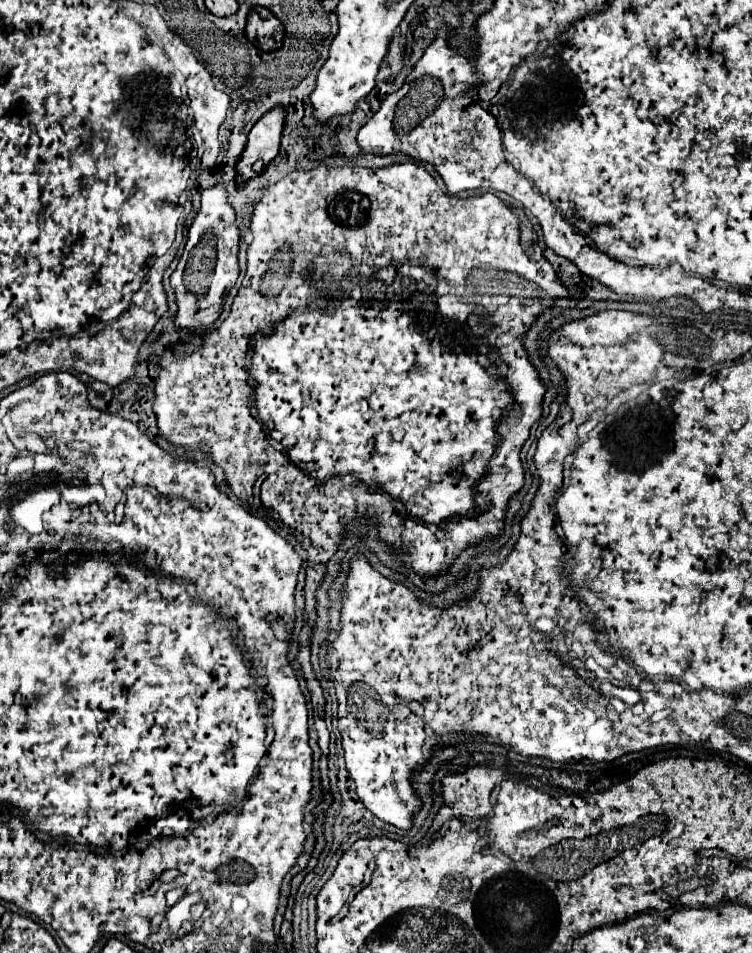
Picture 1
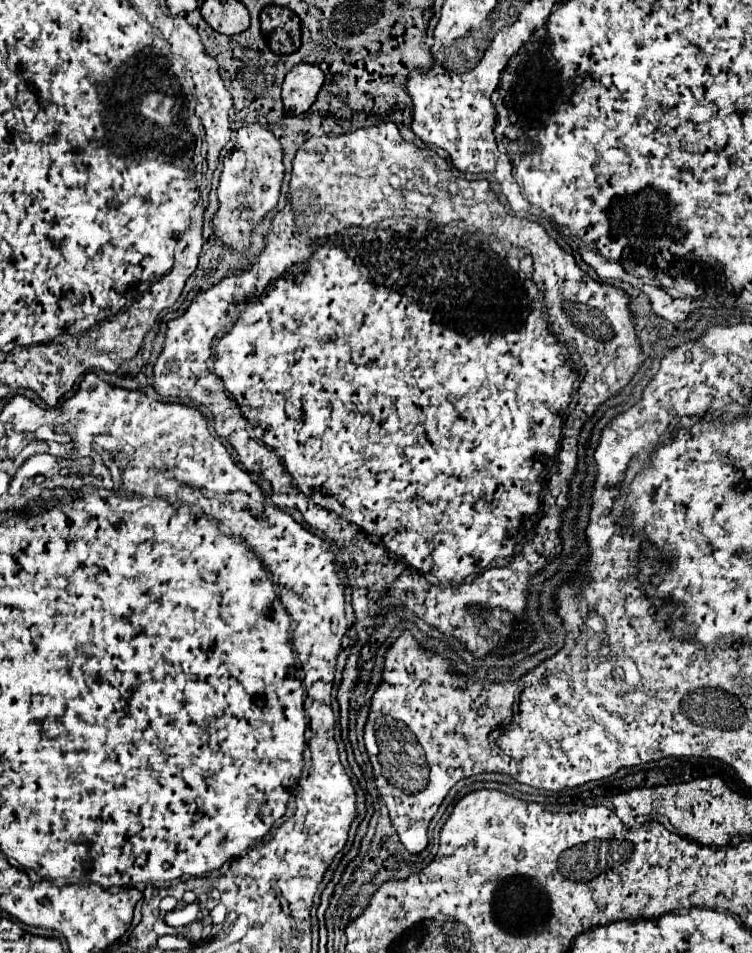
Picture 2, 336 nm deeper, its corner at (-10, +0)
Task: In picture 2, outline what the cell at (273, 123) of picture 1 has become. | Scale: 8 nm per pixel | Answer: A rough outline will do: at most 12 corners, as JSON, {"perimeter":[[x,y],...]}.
{"perimeter":[[294,65],[282,85],[288,115],[300,115],[324,85],[318,65]]}

